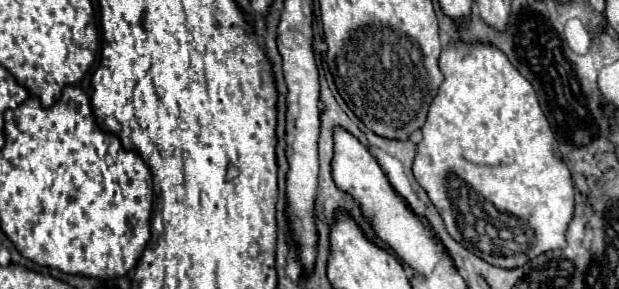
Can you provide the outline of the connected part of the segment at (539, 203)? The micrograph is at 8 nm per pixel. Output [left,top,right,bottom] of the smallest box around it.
[413,39,575,269]

